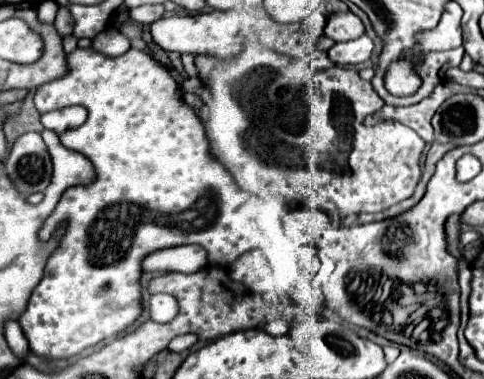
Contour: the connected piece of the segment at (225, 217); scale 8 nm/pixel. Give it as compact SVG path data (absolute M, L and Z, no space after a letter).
M75 48L65 56L65 62L67 72L61 78L35 88L35 108L39 112L51 112L71 104L83 104L89 110L85 124L59 134L59 140L65 148L91 160L95 180L65 190L57 208L45 220L51 237L59 226L65 226L65 232L55 252L47 258L43 278L35 286L27 310L19 316L31 352L45 358L77 356L85 348L105 340L105 318L117 318L117 310L143 310L139 286L141 260L153 250L199 244L209 252L211 266L229 266L241 254L263 248L263 236L257 224L261 198L241 190L233 176L213 158L205 126L181 98L177 82L167 68L147 52L135 48L115 58L99 54L93 48Z

